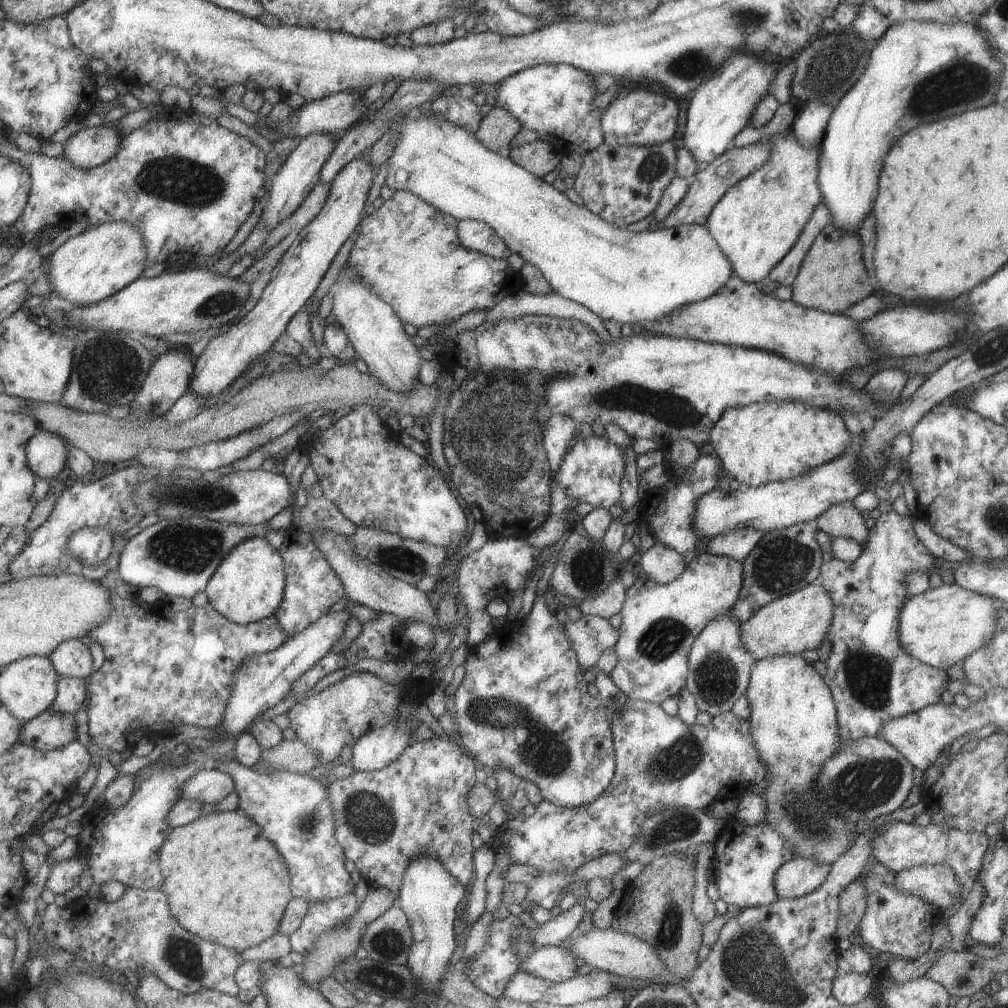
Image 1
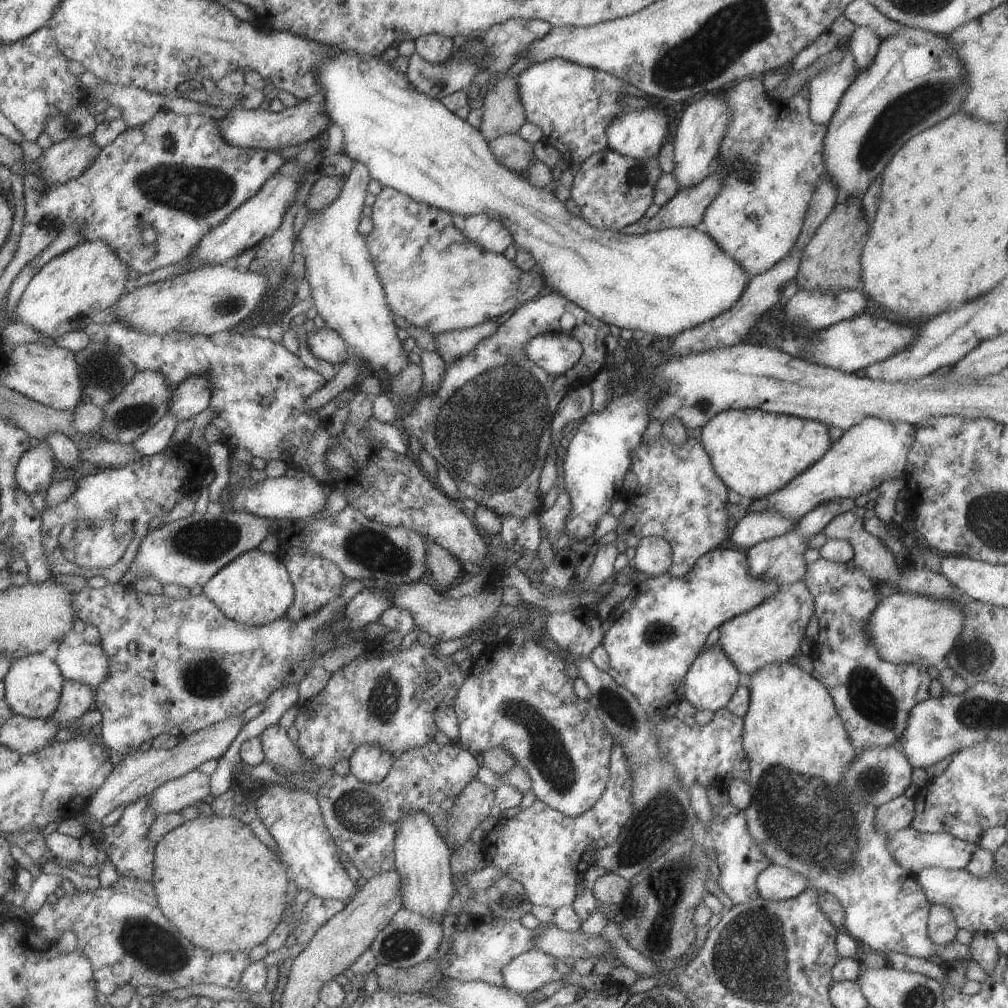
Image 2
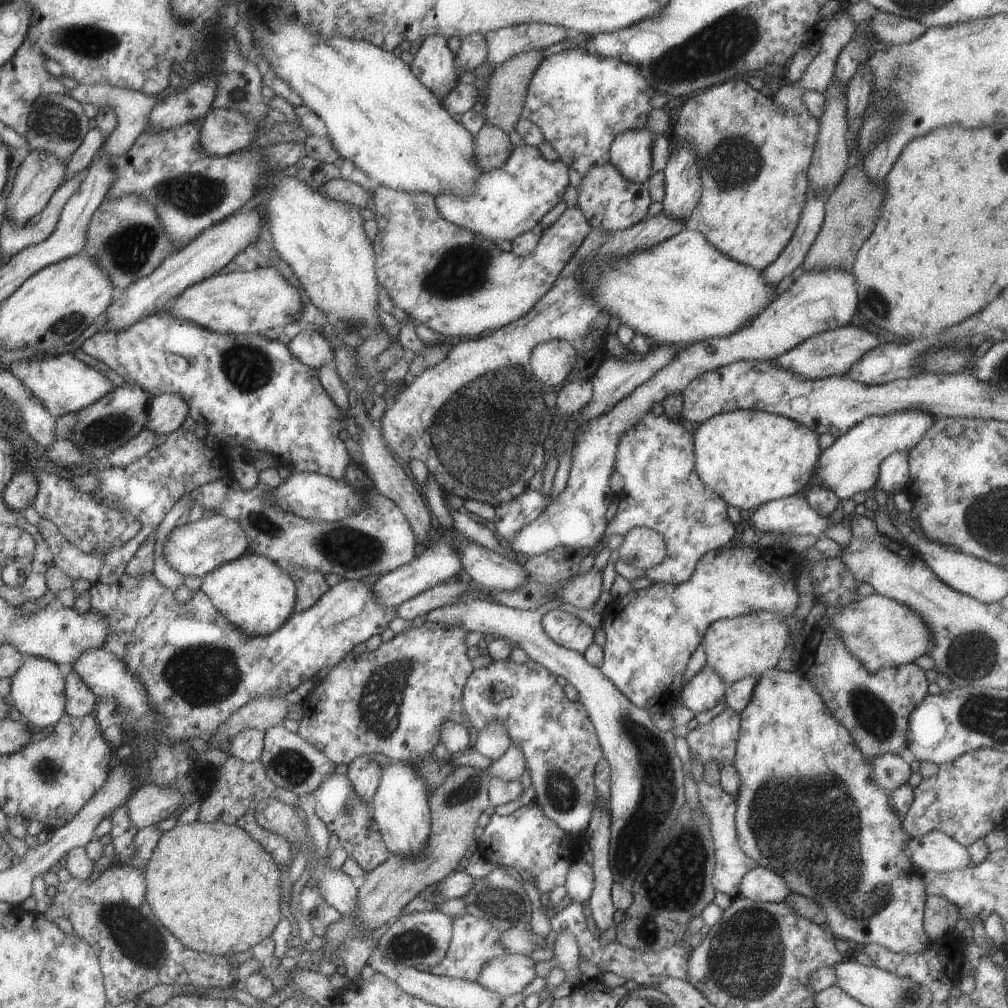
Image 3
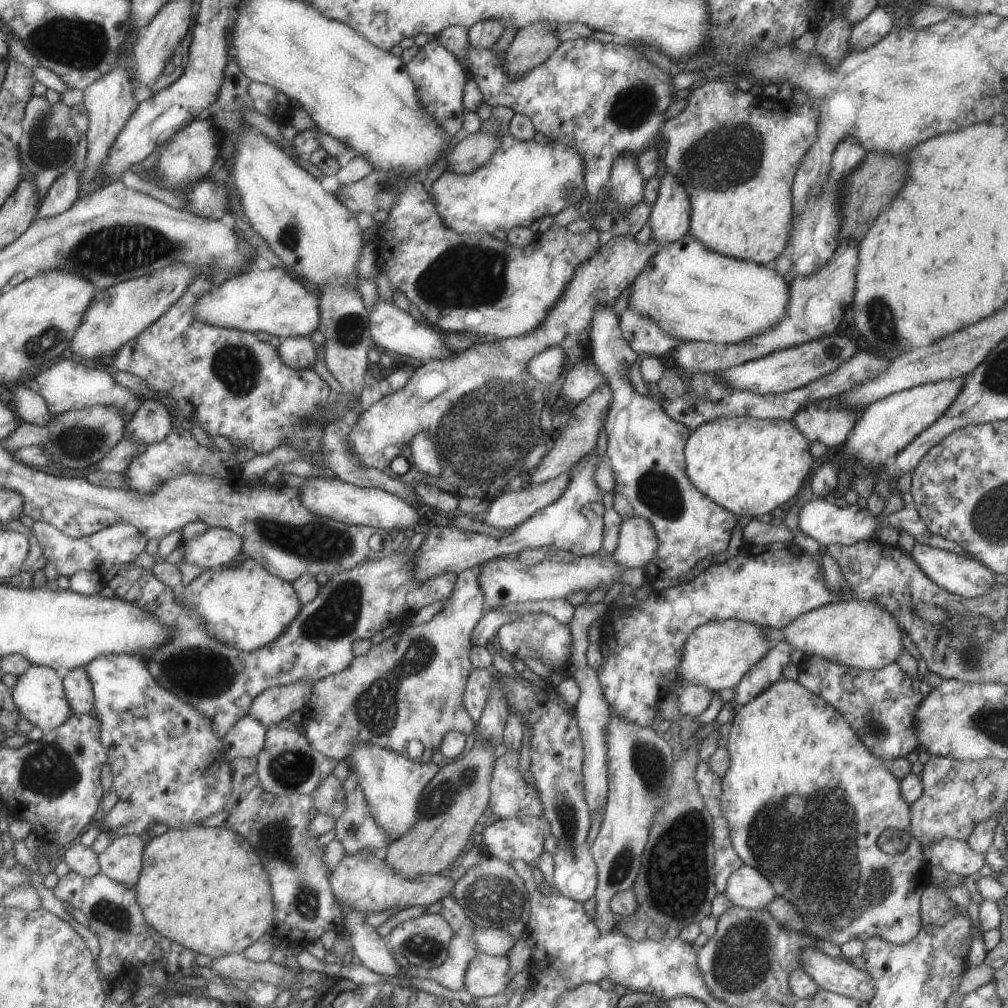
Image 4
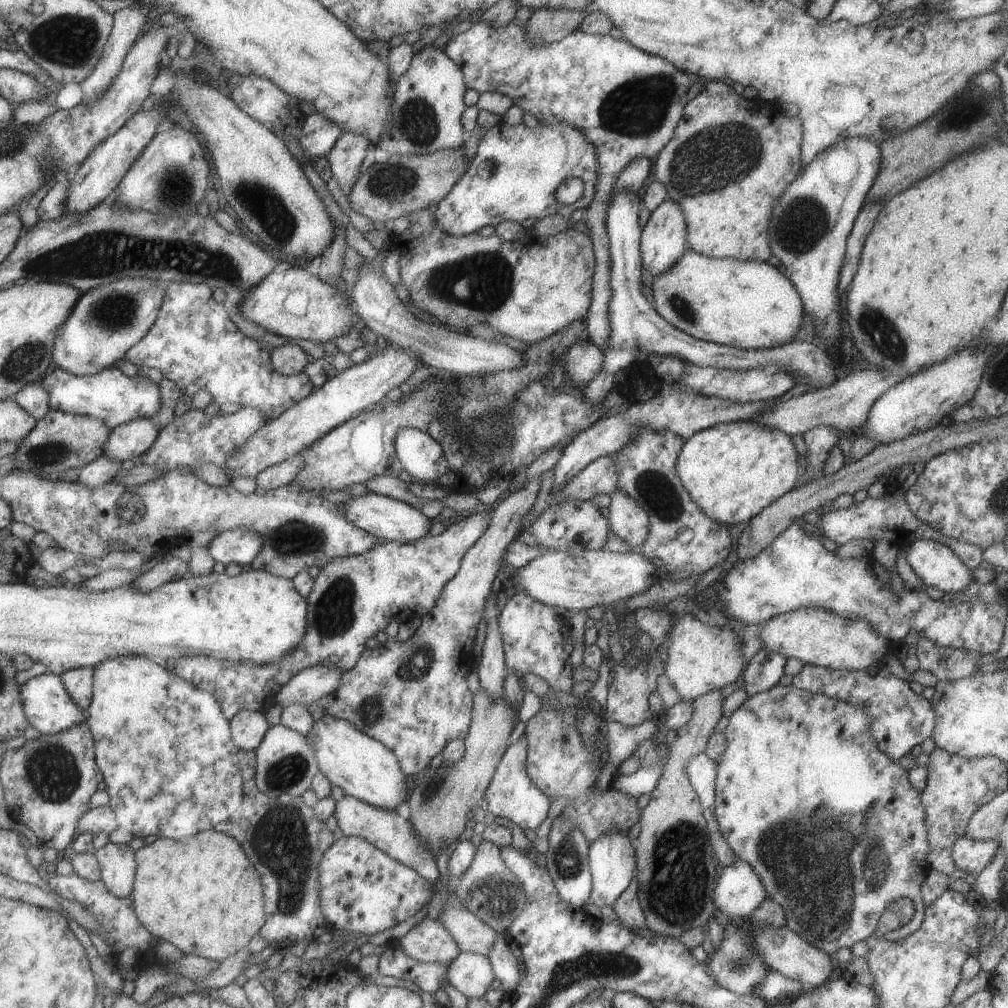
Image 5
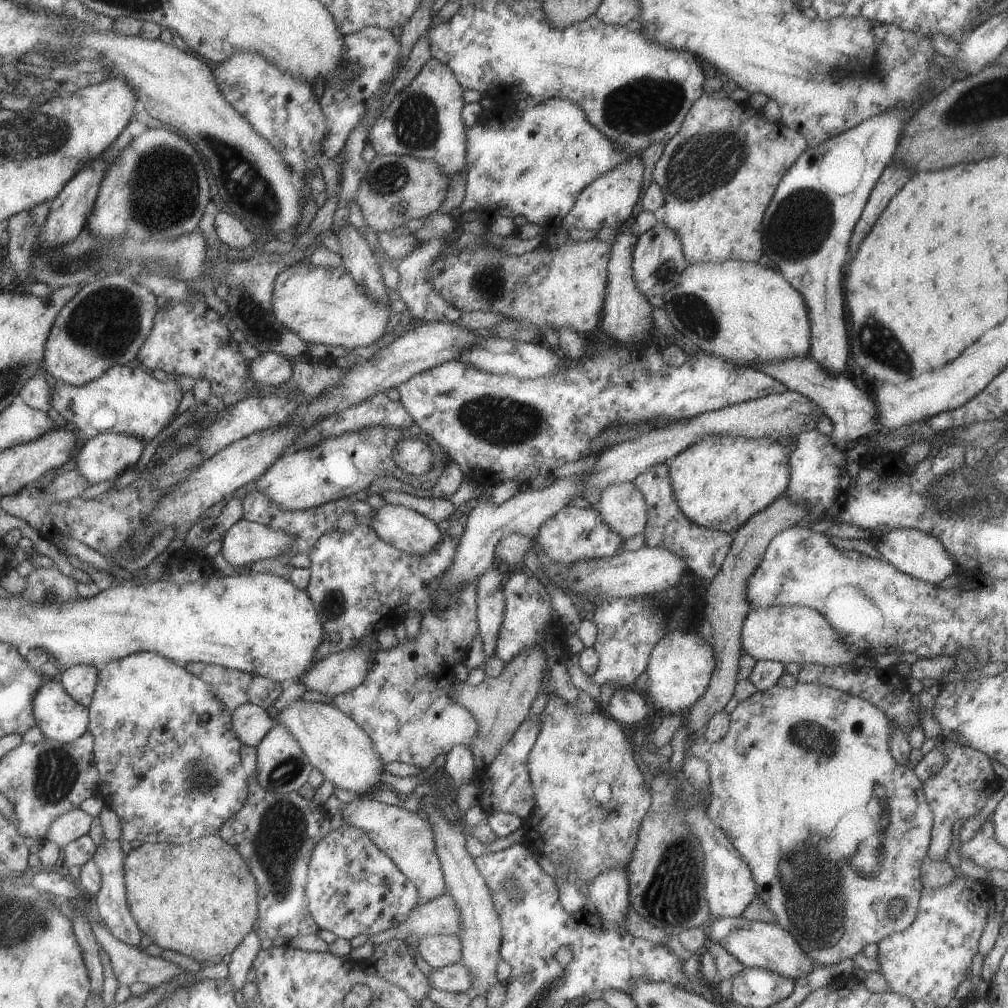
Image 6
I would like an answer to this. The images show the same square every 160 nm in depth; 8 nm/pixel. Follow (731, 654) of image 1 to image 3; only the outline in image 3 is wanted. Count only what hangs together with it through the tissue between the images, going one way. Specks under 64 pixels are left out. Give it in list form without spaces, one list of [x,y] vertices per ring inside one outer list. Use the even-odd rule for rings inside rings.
[[[704,666],[683,684],[680,698],[682,705],[696,715],[713,708],[726,692],[721,678],[709,666]]]

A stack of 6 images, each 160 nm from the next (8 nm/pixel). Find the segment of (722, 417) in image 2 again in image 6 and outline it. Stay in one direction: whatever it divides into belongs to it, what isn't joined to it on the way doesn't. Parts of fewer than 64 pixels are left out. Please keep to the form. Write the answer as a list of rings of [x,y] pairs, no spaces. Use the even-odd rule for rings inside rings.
[[[709,435],[686,446],[667,462],[668,475],[681,512],[691,522],[705,528],[733,534],[747,519],[767,507],[788,487],[789,448],[769,437],[748,439],[733,435]]]

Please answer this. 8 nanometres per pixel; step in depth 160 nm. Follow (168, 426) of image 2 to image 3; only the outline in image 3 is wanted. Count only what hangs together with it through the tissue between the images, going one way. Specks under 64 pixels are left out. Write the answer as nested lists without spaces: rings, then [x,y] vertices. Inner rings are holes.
[[[142,429],[137,436],[127,440],[125,444],[119,446],[111,452],[106,460],[113,468],[123,468],[142,458],[149,450],[155,447],[155,434],[151,430]]]

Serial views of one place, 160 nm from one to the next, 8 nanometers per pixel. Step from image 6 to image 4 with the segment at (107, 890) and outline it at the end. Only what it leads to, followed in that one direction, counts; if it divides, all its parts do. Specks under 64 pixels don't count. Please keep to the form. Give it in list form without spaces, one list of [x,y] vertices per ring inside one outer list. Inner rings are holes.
[[[139,835],[113,837],[105,850],[97,855],[100,872],[122,885],[134,885],[142,869],[145,845]]]

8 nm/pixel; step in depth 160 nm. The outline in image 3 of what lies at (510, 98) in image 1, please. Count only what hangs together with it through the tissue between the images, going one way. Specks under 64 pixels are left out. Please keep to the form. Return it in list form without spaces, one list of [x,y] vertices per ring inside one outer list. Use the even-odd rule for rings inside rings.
[[[579,46],[543,58],[529,82],[520,116],[534,122],[542,132],[544,142],[548,142],[559,154],[560,161],[583,176],[590,166],[609,161],[608,150],[616,134],[646,126],[646,117],[651,109],[650,99],[654,94],[653,86],[649,86],[631,64],[617,58],[589,54]]]

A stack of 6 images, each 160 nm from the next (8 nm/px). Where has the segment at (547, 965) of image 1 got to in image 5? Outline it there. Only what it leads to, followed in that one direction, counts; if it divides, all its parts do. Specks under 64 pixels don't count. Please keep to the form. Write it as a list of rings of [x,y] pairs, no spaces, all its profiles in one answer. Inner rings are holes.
[[[461,952],[450,962],[446,982],[466,996],[481,998],[491,986],[494,974],[491,963],[485,955]]]

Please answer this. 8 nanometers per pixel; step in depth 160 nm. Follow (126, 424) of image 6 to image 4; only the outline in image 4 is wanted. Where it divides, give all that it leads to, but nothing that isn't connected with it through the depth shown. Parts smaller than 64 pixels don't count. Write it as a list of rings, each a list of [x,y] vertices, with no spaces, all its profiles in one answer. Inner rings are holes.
[[[72,359],[59,360],[45,370],[27,376],[23,384],[45,399],[47,408],[53,416],[93,405],[113,405],[131,416],[141,402],[141,399],[133,397],[129,390],[117,384],[106,368],[98,366],[89,368]]]

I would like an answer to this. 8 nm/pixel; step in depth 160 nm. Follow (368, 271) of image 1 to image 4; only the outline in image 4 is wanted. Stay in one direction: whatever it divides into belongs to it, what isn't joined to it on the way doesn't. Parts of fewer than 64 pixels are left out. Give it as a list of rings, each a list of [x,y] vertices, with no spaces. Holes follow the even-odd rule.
[[[413,181],[409,183],[399,194],[397,194],[394,200],[393,206],[390,206],[388,210],[388,218],[385,222],[378,225],[376,230],[375,246],[377,250],[377,266],[382,271],[387,280],[390,282],[390,286],[393,290],[399,291],[405,298],[411,303],[417,306],[419,312],[422,314],[423,322],[429,324],[431,327],[437,328],[443,332],[448,333],[460,333],[460,334],[478,334],[485,336],[495,336],[498,339],[504,339],[507,337],[516,337],[527,332],[532,331],[533,328],[538,327],[539,323],[542,323],[543,318],[547,314],[547,311],[554,305],[557,297],[560,297],[562,290],[565,288],[567,282],[571,278],[575,267],[583,262],[586,258],[589,258],[593,251],[597,250],[600,243],[600,235],[598,230],[593,228],[585,218],[579,217],[573,222],[567,224],[567,226],[558,227],[551,225],[550,228],[539,234],[535,240],[532,240],[527,246],[523,248],[513,248],[506,240],[500,241],[490,234],[481,233],[455,233],[451,230],[437,214],[434,202],[429,199],[429,192],[423,187],[421,181]]]

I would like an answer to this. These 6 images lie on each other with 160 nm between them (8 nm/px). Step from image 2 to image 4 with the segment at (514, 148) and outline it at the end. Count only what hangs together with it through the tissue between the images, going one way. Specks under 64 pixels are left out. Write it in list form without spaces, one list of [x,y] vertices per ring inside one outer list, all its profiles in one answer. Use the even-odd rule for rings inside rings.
[[[477,131],[468,133],[458,144],[449,149],[446,168],[458,175],[471,174],[483,166],[500,147],[499,133]]]

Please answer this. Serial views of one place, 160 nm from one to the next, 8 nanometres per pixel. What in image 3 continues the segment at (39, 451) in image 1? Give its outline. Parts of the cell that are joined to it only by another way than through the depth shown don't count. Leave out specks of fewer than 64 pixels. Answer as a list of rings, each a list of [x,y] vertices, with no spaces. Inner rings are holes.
[[[19,470],[17,474],[13,474],[11,481],[5,486],[2,498],[9,510],[22,514],[25,508],[31,507],[36,493],[35,476],[27,470]]]

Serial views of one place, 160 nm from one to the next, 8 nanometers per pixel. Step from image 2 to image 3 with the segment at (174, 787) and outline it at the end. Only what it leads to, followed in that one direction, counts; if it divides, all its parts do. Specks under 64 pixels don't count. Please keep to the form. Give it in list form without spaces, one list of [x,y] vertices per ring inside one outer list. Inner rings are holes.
[[[141,782],[125,802],[127,818],[137,829],[153,826],[175,815],[179,798],[157,784]]]

